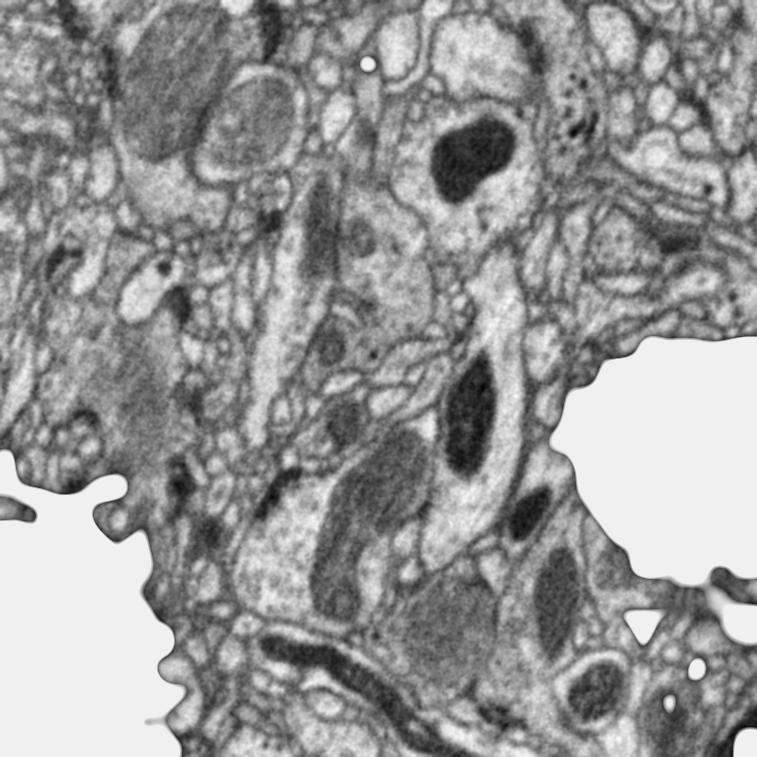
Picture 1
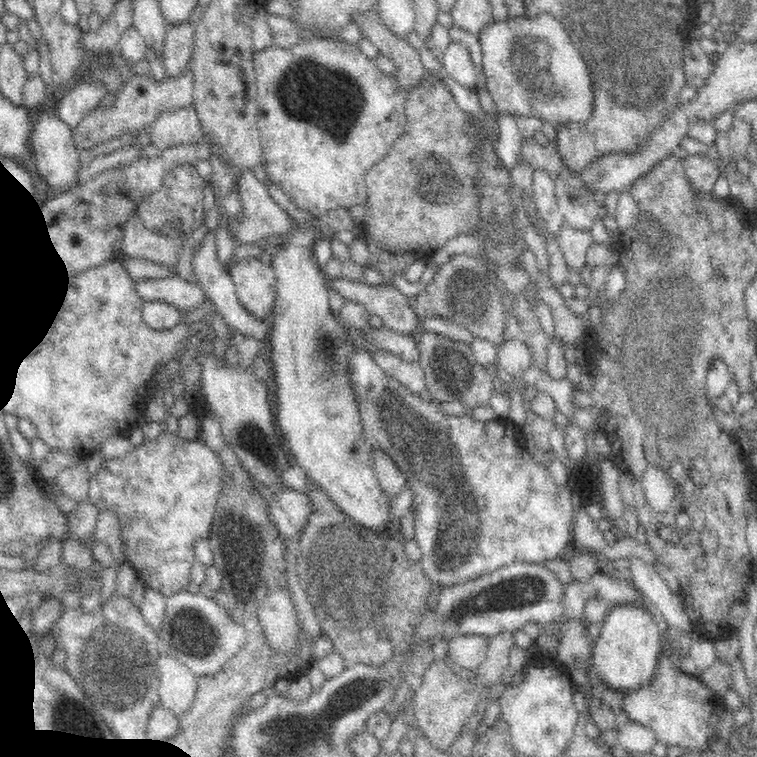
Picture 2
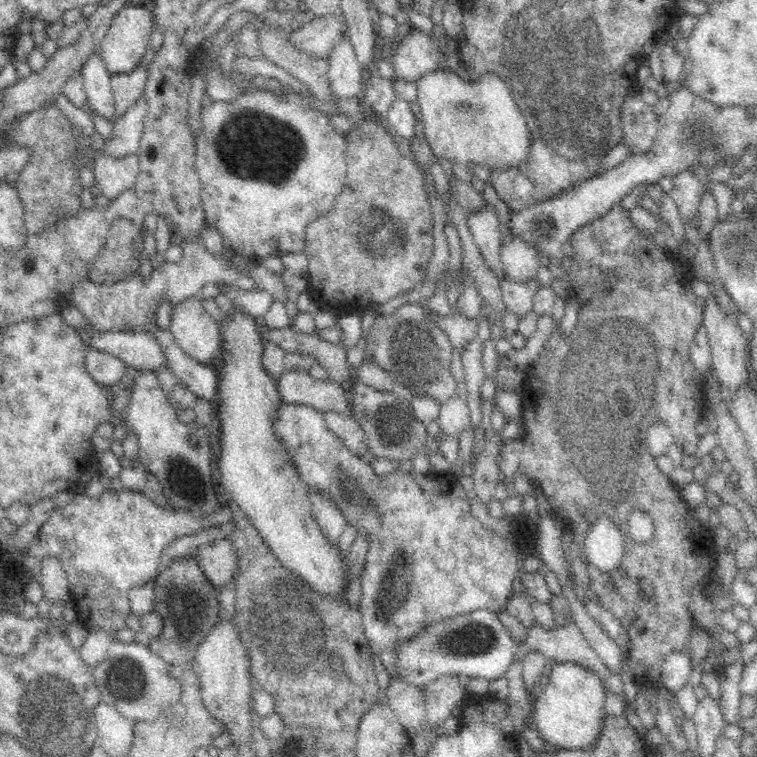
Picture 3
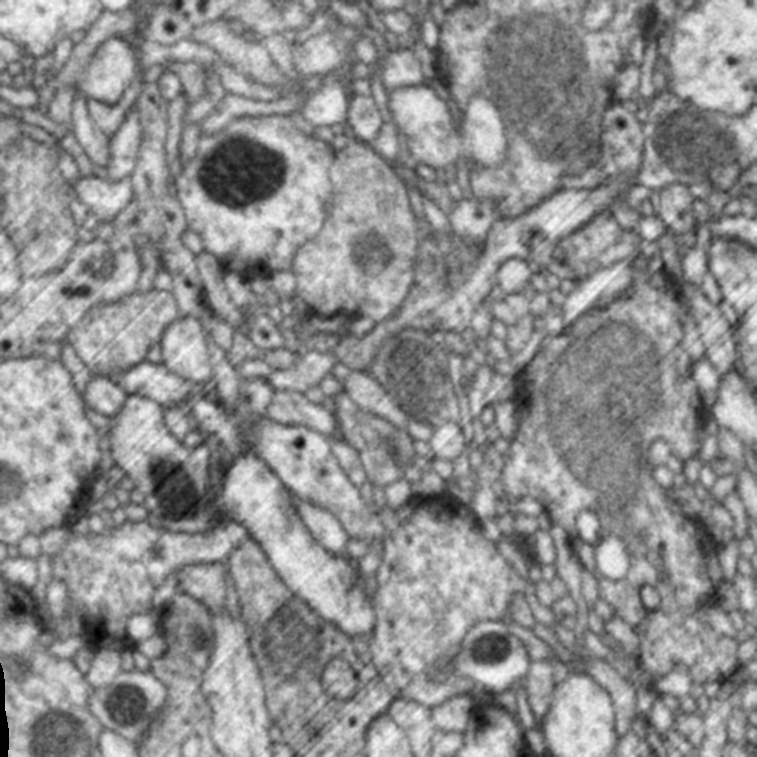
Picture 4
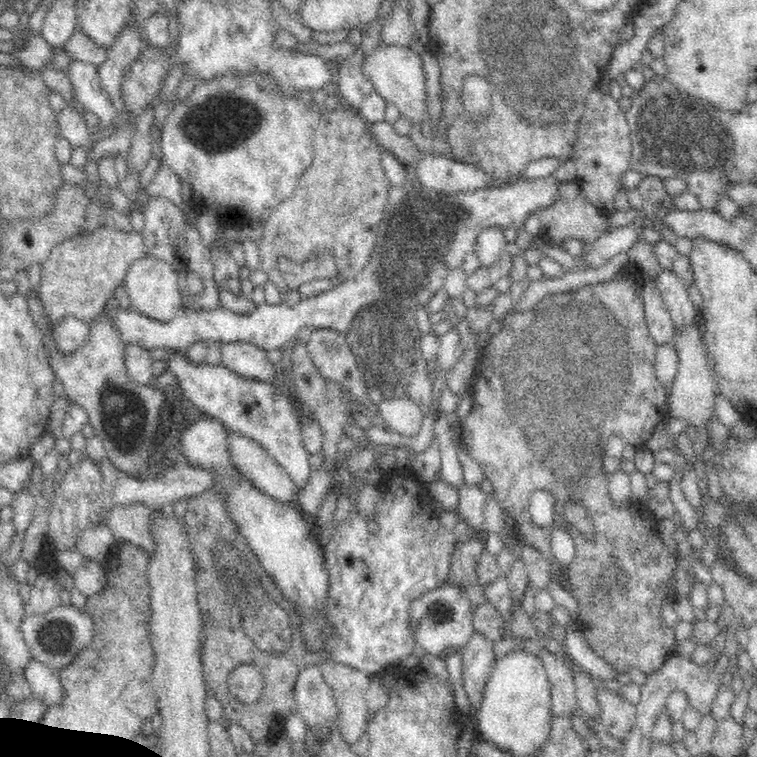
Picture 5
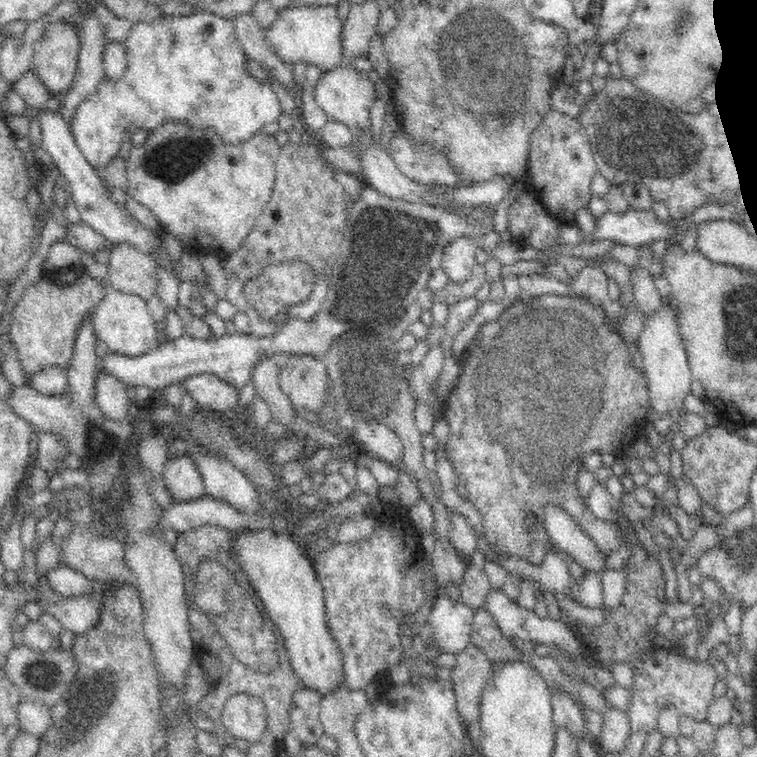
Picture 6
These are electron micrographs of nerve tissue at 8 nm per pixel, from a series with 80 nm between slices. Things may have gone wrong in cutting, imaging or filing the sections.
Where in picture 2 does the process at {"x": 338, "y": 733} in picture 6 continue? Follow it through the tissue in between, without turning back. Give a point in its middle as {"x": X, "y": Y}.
{"x": 468, "y": 653}

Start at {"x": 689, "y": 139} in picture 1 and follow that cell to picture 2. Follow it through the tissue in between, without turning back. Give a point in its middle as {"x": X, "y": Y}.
{"x": 87, "y": 95}

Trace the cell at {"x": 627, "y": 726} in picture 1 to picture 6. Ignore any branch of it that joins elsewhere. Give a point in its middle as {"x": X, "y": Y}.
{"x": 36, "y": 720}

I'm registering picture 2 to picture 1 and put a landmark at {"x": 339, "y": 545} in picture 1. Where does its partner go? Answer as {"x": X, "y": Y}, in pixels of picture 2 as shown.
{"x": 457, "y": 493}

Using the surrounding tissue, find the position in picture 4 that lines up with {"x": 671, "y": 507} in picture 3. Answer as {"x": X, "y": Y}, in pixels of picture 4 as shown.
{"x": 672, "y": 516}

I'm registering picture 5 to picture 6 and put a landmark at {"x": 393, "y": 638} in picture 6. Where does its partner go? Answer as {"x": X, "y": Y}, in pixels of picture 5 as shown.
{"x": 400, "y": 616}

